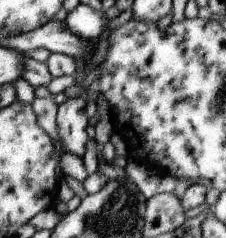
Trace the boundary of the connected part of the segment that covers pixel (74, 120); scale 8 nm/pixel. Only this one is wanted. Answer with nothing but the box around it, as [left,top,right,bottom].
[57,96,90,158]

